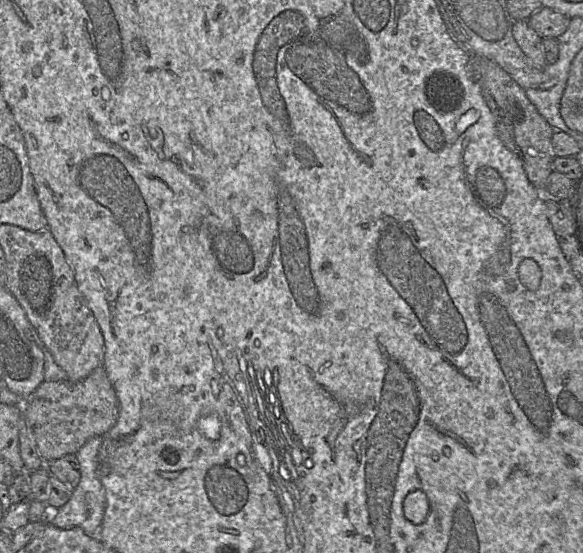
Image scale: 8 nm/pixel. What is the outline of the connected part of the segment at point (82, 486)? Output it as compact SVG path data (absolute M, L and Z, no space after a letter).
M101 436L90 438L76 453L81 470L81 479L77 487L73 490L69 501L58 510L50 513L45 520L60 529L81 528L90 536L97 536L104 519L106 509L106 491L98 474L98 454L102 444Z

